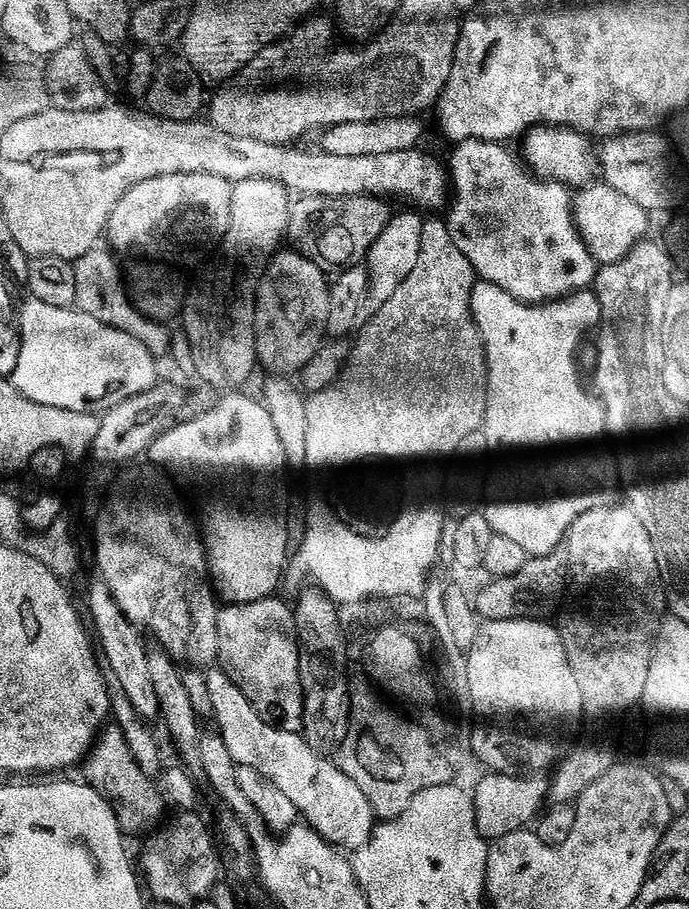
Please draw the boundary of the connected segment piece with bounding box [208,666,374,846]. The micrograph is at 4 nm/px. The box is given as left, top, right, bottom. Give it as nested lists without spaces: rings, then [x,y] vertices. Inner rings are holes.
[[[213,666],[208,672],[208,700],[212,703],[212,712],[216,715],[217,726],[220,727],[220,736],[224,739],[223,751],[227,752],[236,764],[250,766],[261,772],[266,778],[270,778],[274,786],[278,786],[278,790],[283,790],[286,798],[294,802],[303,823],[313,828],[323,840],[327,840],[329,844],[344,846],[343,844],[352,843],[355,845],[371,836],[374,827],[372,803],[366,798],[366,794],[362,794],[358,782],[354,782],[347,776],[335,759],[327,760],[324,757],[327,755],[313,748],[299,731],[269,724],[254,711],[246,694],[242,694],[242,690],[229,678],[227,672],[216,666]]]

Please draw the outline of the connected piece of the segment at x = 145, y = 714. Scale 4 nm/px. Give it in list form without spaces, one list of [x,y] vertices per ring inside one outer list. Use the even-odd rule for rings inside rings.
[[[95,578],[88,584],[84,592],[84,604],[88,607],[87,619],[90,621],[91,631],[94,633],[95,643],[98,645],[99,654],[110,658],[111,669],[114,670],[123,689],[126,690],[134,710],[145,722],[152,722],[160,716],[160,703],[158,694],[154,694],[154,685],[150,679],[150,670],[146,663],[146,643],[140,638],[141,629],[129,622],[126,614],[122,614],[122,606],[114,602],[114,594],[110,594],[110,586],[106,586],[103,578]],[[92,619],[92,624],[91,620]]]

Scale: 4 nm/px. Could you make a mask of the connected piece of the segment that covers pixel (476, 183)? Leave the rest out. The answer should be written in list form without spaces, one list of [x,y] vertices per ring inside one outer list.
[[[461,140],[455,145],[456,148],[452,152],[452,164],[450,163],[450,207],[447,209],[446,223],[448,225],[448,233],[454,242],[454,246],[458,246],[458,250],[470,262],[470,266],[476,272],[477,277],[483,283],[493,284],[506,292],[506,294],[521,300],[529,306],[539,306],[549,302],[555,302],[571,296],[575,293],[582,292],[593,287],[598,271],[596,259],[590,254],[590,250],[584,244],[584,239],[580,237],[580,232],[576,228],[576,218],[572,215],[572,205],[574,196],[569,189],[563,184],[554,184],[551,180],[542,180],[537,178],[526,167],[523,159],[519,155],[516,156],[511,152],[511,147],[505,146],[500,142],[491,140]]]

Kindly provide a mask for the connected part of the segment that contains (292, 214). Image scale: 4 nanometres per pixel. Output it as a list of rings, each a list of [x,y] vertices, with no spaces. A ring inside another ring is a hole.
[[[302,196],[291,205],[288,214],[286,240],[291,251],[304,256],[311,264],[318,266],[326,274],[339,274],[345,269],[365,263],[368,251],[374,246],[394,217],[387,199],[379,196],[343,196],[342,198],[326,198],[325,196]]]

